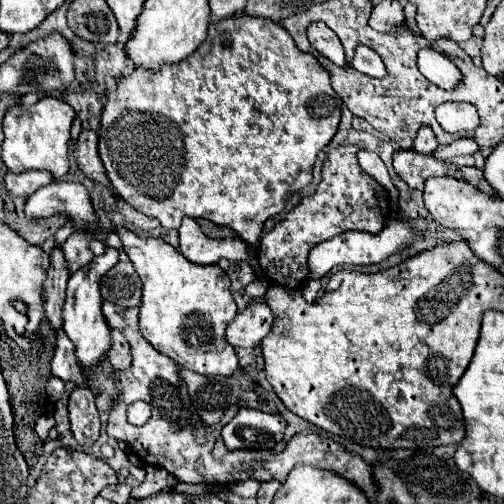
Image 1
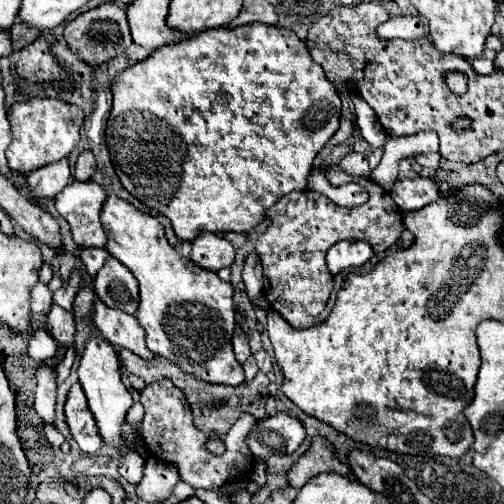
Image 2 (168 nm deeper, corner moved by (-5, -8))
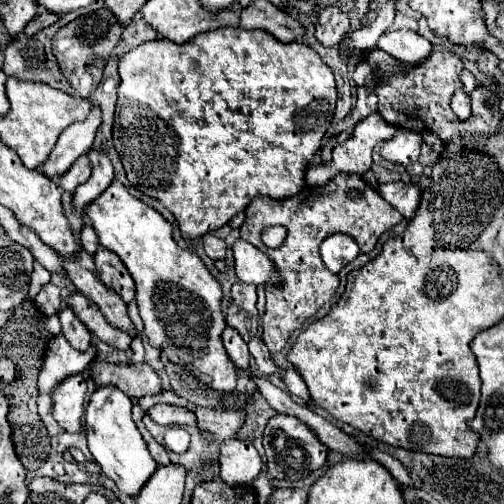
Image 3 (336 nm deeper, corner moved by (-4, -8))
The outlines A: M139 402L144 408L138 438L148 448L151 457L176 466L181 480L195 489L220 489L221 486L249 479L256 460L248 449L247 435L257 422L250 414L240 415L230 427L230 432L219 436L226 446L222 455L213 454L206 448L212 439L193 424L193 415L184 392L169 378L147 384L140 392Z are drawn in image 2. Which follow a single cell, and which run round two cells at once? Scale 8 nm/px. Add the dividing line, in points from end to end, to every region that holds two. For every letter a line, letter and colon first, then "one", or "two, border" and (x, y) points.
A: one

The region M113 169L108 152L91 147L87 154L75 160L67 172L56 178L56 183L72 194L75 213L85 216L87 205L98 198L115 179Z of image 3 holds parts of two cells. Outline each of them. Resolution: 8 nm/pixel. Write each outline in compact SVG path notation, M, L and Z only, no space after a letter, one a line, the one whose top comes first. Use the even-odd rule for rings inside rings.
M91 147L87 152L87 157L92 166L91 176L84 184L78 186L74 194L72 194L72 205L75 213L84 216L86 215L87 205L93 202L95 198L98 198L115 179L113 175L114 167L108 152L98 149L98 147Z
M83 154L75 160L74 164L67 172L64 172L63 175L56 178L56 183L58 183L65 192L74 194L76 188L89 179L91 172L92 166L89 158L87 157L87 154Z

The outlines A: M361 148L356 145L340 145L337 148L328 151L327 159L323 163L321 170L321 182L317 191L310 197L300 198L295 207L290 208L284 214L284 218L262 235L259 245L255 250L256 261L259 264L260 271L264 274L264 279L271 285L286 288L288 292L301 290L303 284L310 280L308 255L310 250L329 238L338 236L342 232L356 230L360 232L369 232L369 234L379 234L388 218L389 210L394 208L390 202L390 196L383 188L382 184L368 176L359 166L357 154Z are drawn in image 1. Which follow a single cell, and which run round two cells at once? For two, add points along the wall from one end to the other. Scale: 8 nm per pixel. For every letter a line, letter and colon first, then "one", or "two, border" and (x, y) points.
A: one

